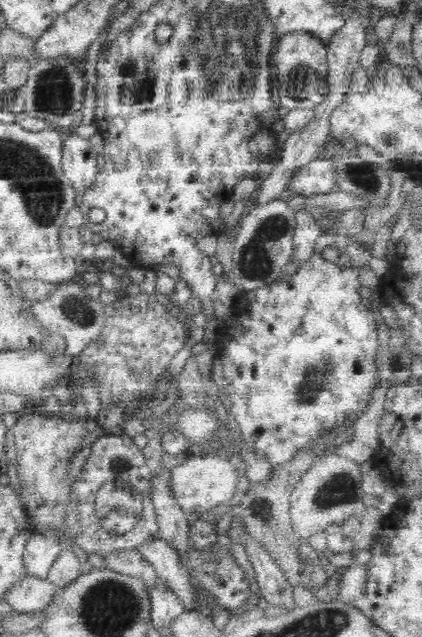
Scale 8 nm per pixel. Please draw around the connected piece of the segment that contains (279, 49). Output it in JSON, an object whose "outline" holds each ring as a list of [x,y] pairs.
{"outline":[[[296,30],[277,39],[273,56],[277,103],[281,112],[315,109],[329,91],[327,49],[329,44],[308,31]]]}

